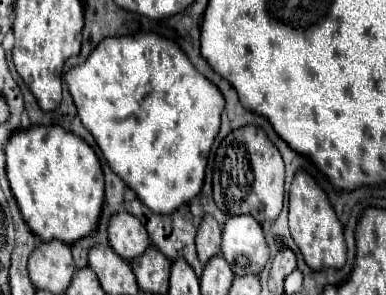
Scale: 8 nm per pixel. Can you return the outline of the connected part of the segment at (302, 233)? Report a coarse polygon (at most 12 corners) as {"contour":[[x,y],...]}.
{"contour":[[297,172],[289,230],[313,270],[343,268],[345,238],[325,192]]}

